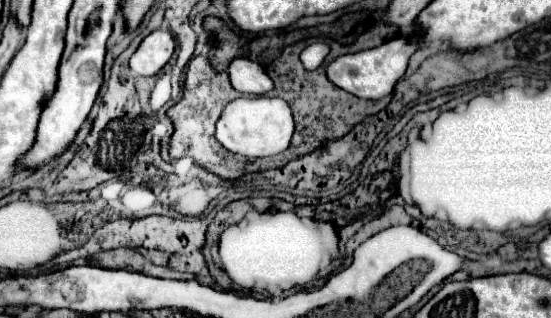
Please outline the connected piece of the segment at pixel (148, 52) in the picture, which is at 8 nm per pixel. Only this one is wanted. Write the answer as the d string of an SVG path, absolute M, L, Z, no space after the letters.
M154 30L130 58L130 70L138 76L156 76L174 52L174 38L168 32Z

